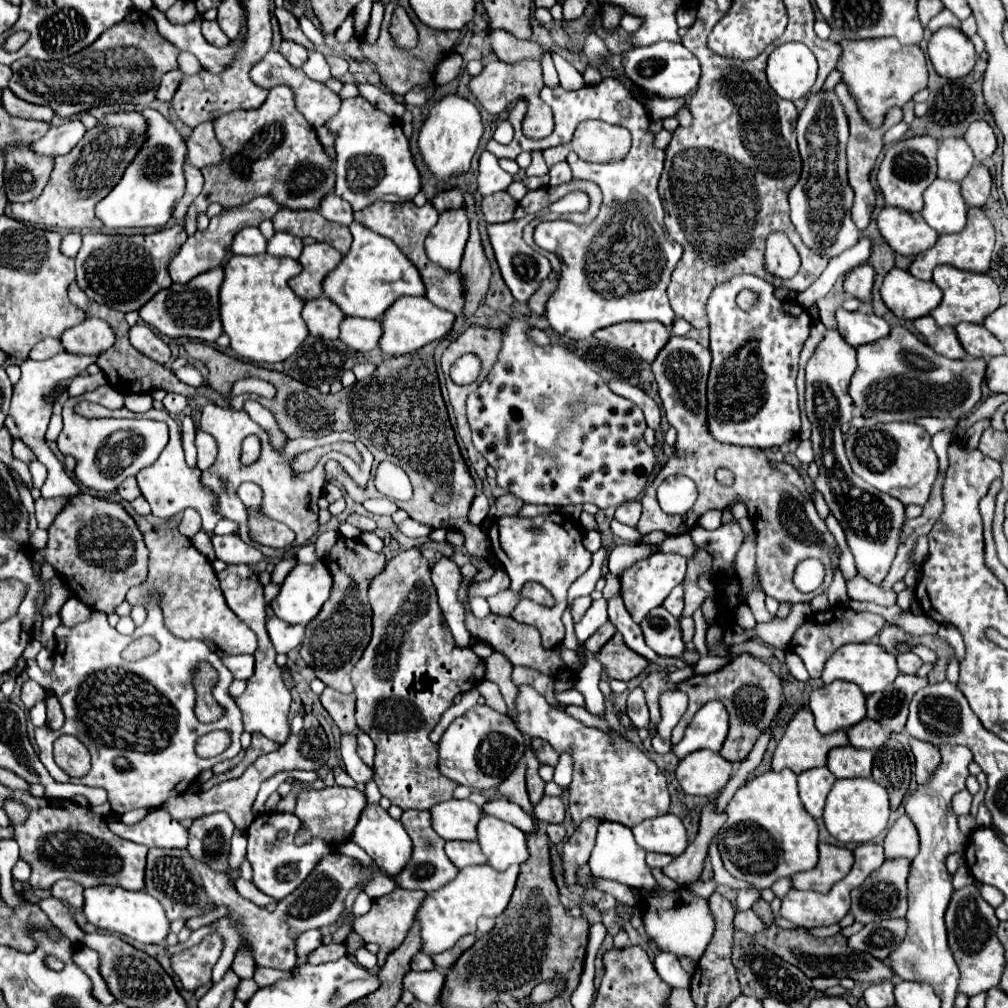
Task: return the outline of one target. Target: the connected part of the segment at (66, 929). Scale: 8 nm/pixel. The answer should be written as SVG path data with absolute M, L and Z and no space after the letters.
M48 897L44 901L40 901L40 909L48 915L48 919L64 933L64 937L68 937L72 943L80 945L82 943L82 937L84 937L84 931L76 925L76 921L72 919L70 911L66 905L62 905L58 899L54 897Z

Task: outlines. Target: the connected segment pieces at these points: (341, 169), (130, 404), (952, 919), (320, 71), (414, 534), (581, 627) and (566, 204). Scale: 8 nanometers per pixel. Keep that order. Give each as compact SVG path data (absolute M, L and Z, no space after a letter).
M364 97L344 99L326 129L336 135L336 189L334 193L360 211L374 201L412 201L420 191L420 175L412 163L408 139L398 119L382 113Z
M130 393L130 395L124 395L124 407L134 411L134 413L146 413L148 409L152 409L152 397L146 393Z
M968 885L952 895L950 905L946 909L946 927L948 927L948 945L960 969L958 993L972 997L976 993L998 987L1006 965L1004 947L996 937L998 919L994 915L994 907L980 897L974 885Z
M312 51L302 69L314 81L326 81L330 77L330 65L320 51Z
M408 517L406 521L402 521L402 523L398 523L396 525L406 537L410 538L424 538L430 535L430 531L432 531L432 525L424 525L424 523L418 523Z
M592 601L592 607L586 611L586 615L582 617L582 621L574 625L578 643L584 647L584 641L586 641L600 625L604 625L606 621L608 621L608 603Z
M584 191L568 193L560 201L552 203L552 211L556 213L572 213L572 211L586 211L588 209L588 195Z

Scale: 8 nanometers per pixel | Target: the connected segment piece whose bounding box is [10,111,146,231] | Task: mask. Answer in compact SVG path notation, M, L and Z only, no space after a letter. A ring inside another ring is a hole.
M136 111L126 113L108 113L104 115L94 129L90 129L82 141L66 155L56 157L54 171L46 183L40 197L28 203L12 203L12 215L18 221L30 223L46 231L100 231L102 223L94 215L96 203L106 197L114 185L120 181L124 169L130 165L144 141L146 121ZM136 133L136 139L134 139Z

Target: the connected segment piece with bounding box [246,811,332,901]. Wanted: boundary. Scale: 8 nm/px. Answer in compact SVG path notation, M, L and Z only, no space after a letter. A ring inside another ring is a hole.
M272 811L272 813L260 813L252 821L252 825L248 827L248 831L246 831L248 833L248 853L246 853L246 857L248 857L248 861L252 863L252 869L254 869L252 883L262 893L270 895L276 901L280 901L286 895L290 895L312 873L312 869L316 867L318 859L324 853L330 853L332 851L332 845L328 845L326 841L320 841L318 837L312 839L310 843L296 845L294 843L294 837L300 831L300 827L302 827L302 821L296 815ZM280 829L286 829L288 831L288 837L284 841L280 841L276 837L276 833Z

